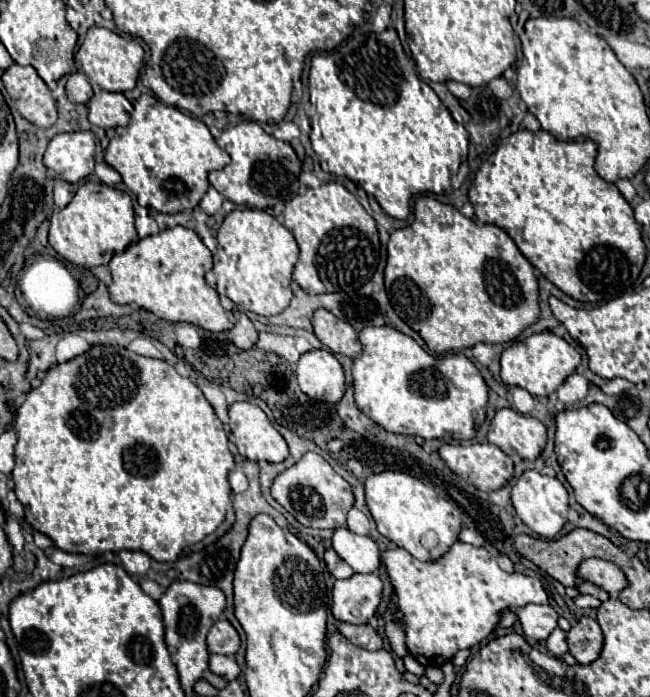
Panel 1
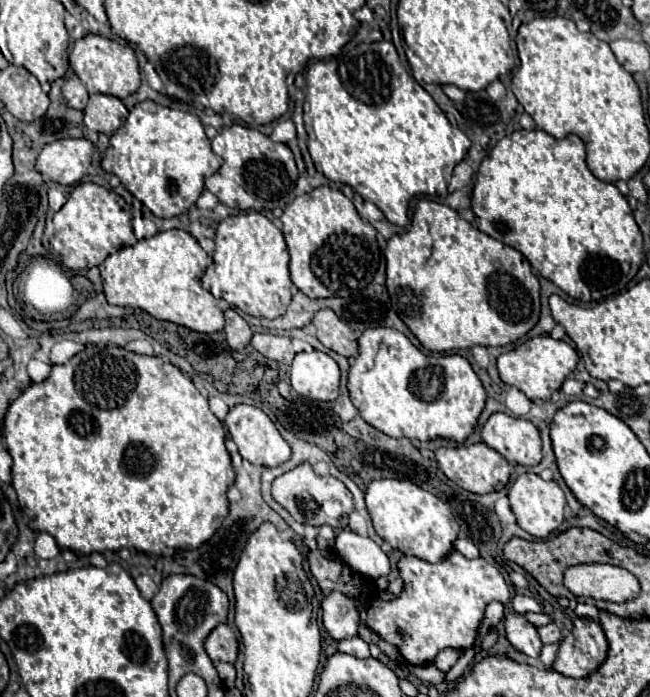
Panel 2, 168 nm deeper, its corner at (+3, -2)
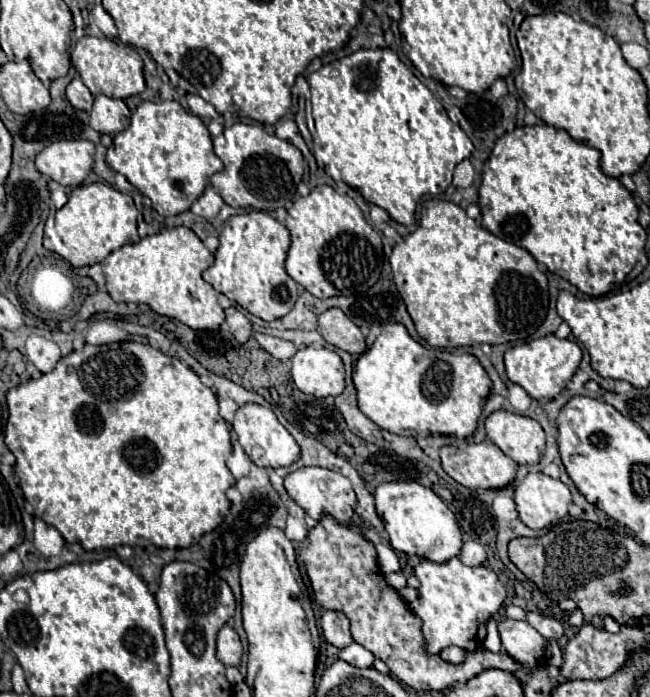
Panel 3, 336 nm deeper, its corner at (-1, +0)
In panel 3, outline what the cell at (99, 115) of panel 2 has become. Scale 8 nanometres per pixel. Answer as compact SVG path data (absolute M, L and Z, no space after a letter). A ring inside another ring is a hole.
M98 95L90 111L90 127L98 133L116 135L130 125L130 109L122 99Z

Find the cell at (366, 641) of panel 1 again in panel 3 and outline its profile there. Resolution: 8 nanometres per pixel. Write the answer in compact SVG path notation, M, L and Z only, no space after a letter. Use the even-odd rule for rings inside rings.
M352 641L344 649L340 649L338 657L350 665L356 665L356 667L372 667L372 663L374 663L374 655L370 651L366 651L366 647L362 647L356 641Z

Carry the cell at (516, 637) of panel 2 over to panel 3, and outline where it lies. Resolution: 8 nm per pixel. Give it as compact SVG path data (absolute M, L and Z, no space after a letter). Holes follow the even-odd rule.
M504 619L498 625L502 645L508 651L510 657L526 665L530 671L544 667L544 645L546 639L526 621L514 621L514 619Z

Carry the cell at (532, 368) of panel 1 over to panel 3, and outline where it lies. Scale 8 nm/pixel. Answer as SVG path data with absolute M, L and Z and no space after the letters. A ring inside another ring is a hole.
M546 335L530 343L520 343L504 353L508 379L520 385L532 399L554 399L576 373L580 359L582 349L576 345L576 341L558 339L556 335Z

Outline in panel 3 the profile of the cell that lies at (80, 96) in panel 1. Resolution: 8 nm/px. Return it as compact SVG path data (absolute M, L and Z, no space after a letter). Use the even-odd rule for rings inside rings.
M76 77L76 79L72 79L72 81L68 83L68 87L66 87L66 97L68 97L68 101L70 101L76 109L82 109L82 111L90 111L92 101L94 101L92 93L88 91L88 87L82 83L80 77Z

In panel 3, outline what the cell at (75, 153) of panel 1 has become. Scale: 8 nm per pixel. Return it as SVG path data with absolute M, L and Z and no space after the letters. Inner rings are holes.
M56 141L50 143L36 157L36 169L42 175L48 175L60 185L76 187L80 185L94 163L94 143L80 141Z

